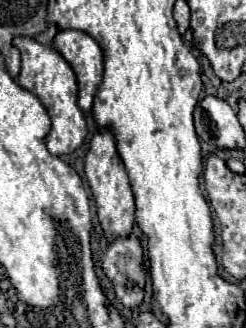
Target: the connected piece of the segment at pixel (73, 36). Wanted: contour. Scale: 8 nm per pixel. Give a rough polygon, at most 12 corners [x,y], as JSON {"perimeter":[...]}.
{"perimeter":[[60,30],[54,48],[78,80],[78,106],[92,110],[102,48],[80,30]]}

